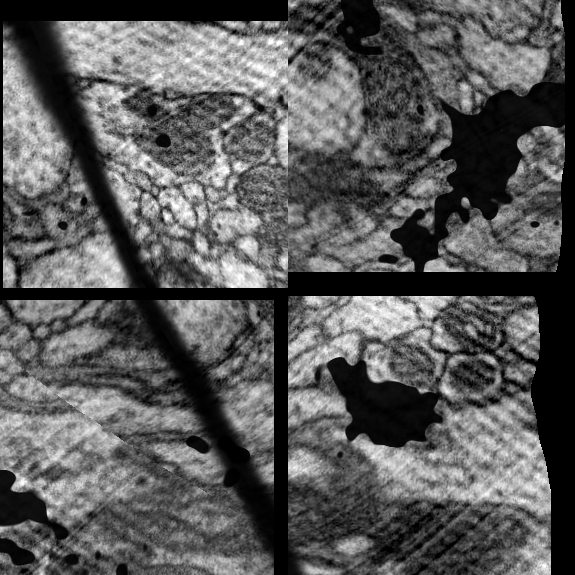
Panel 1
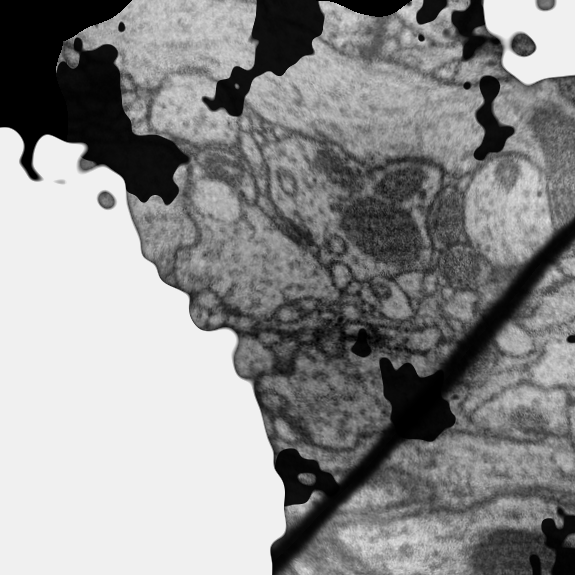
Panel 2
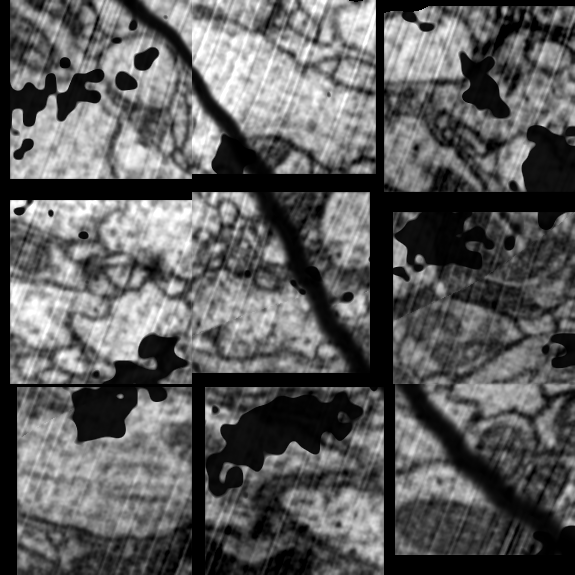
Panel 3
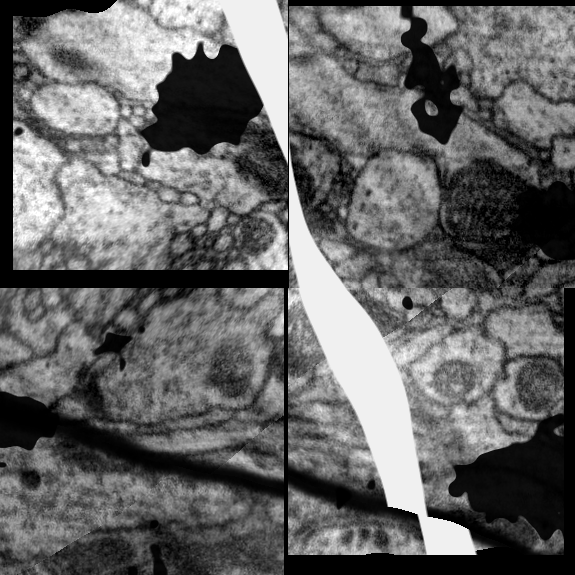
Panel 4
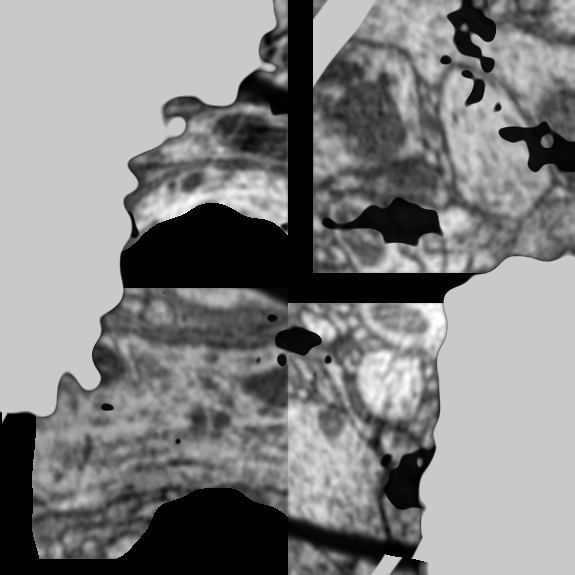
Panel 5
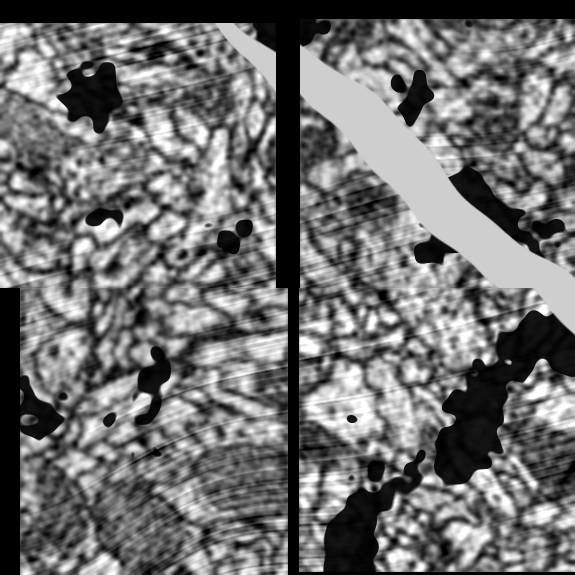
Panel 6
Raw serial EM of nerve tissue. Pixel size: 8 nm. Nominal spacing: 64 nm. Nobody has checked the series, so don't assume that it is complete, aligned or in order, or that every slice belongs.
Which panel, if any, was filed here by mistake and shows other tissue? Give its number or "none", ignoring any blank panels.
6

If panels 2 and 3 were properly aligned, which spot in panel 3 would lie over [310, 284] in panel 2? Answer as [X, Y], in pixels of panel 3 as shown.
[198, 220]

